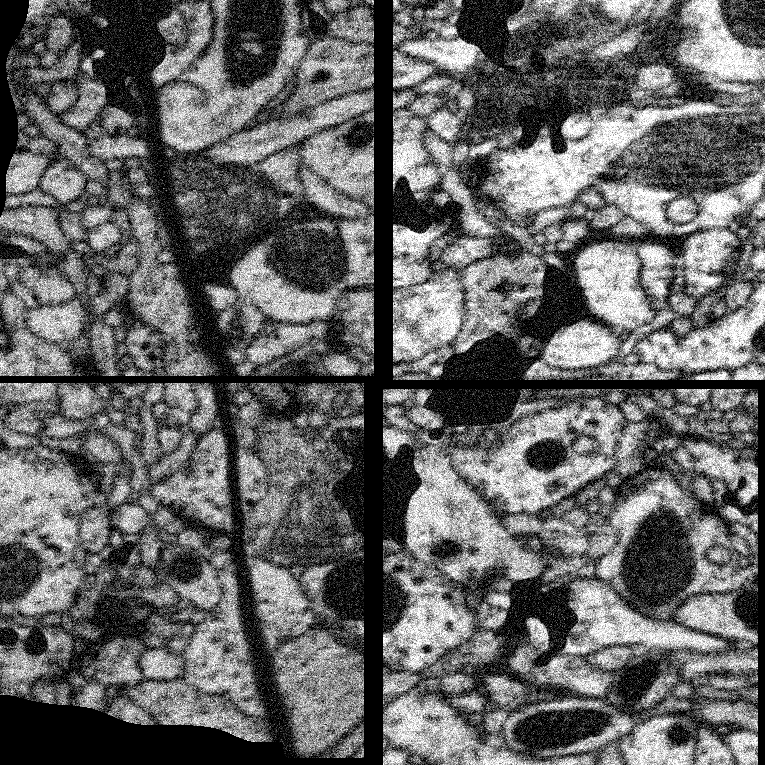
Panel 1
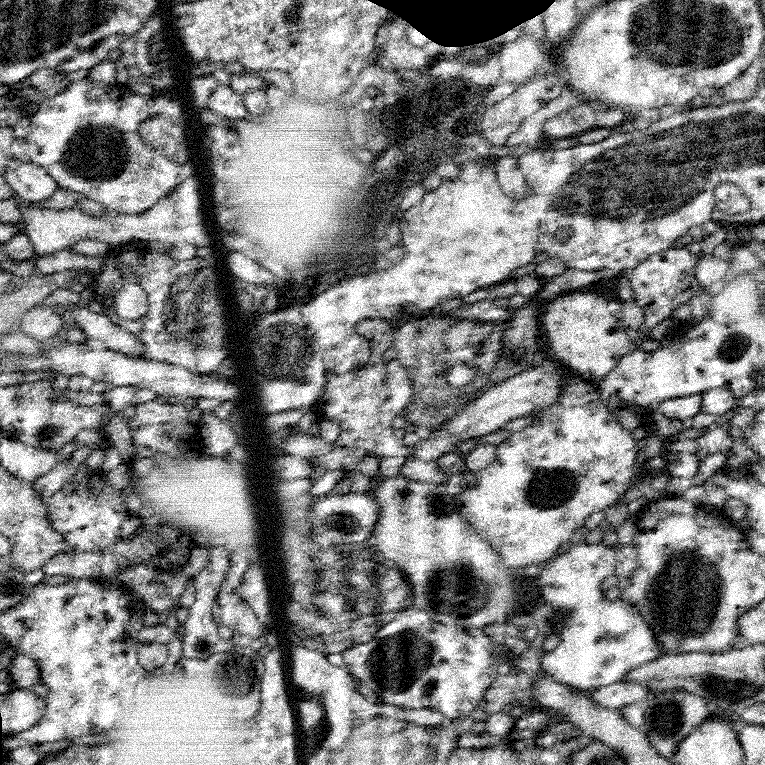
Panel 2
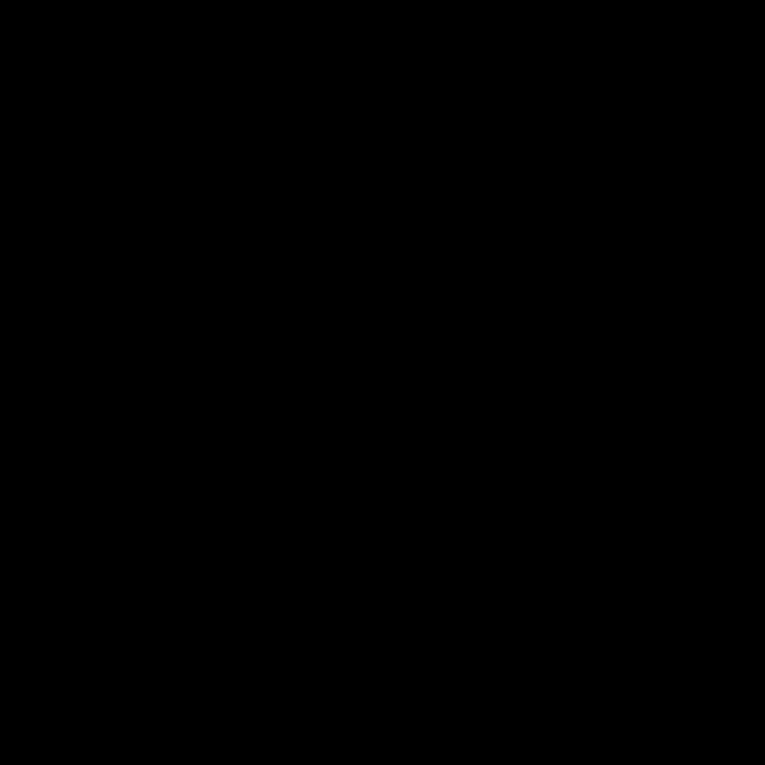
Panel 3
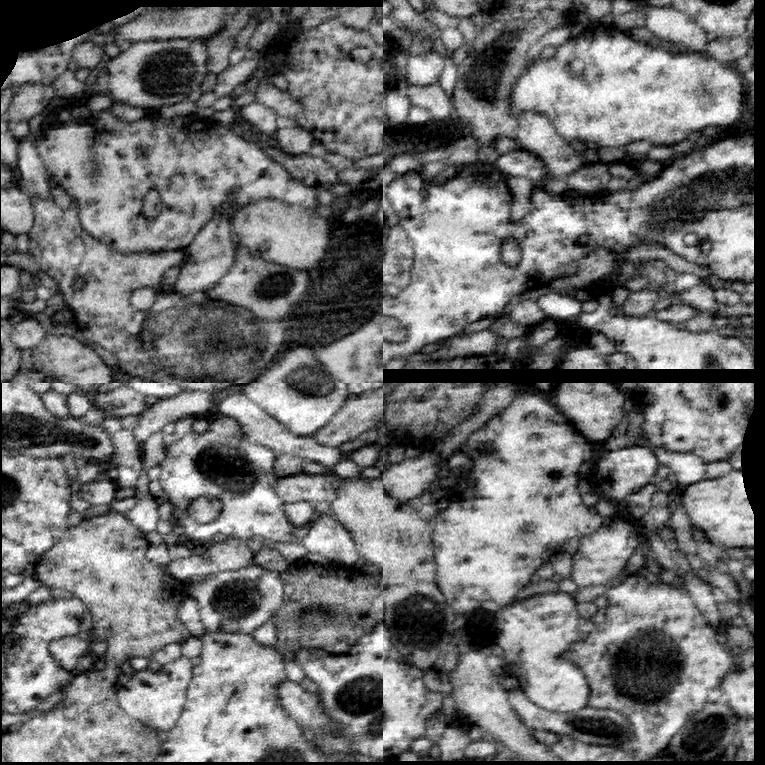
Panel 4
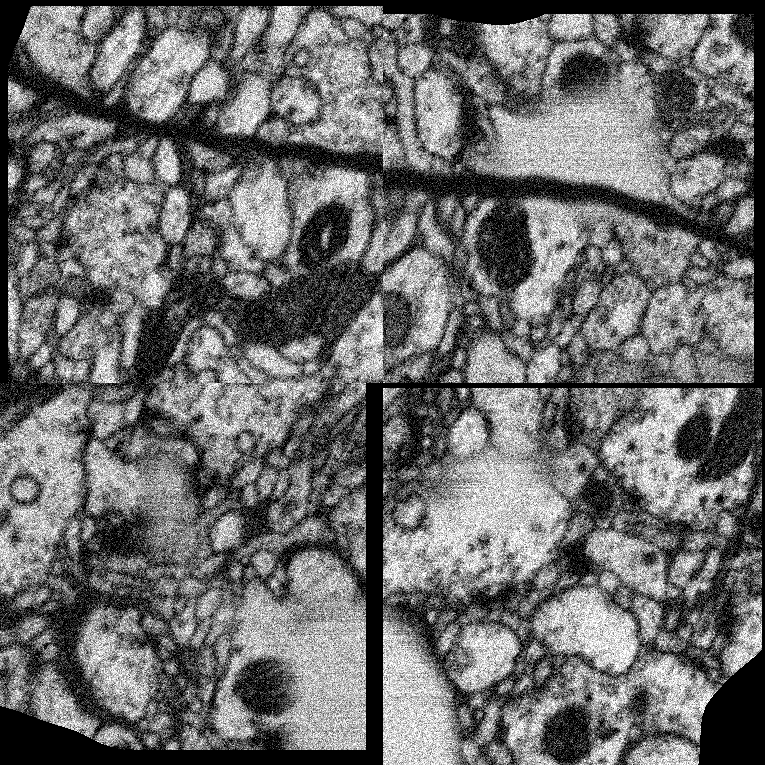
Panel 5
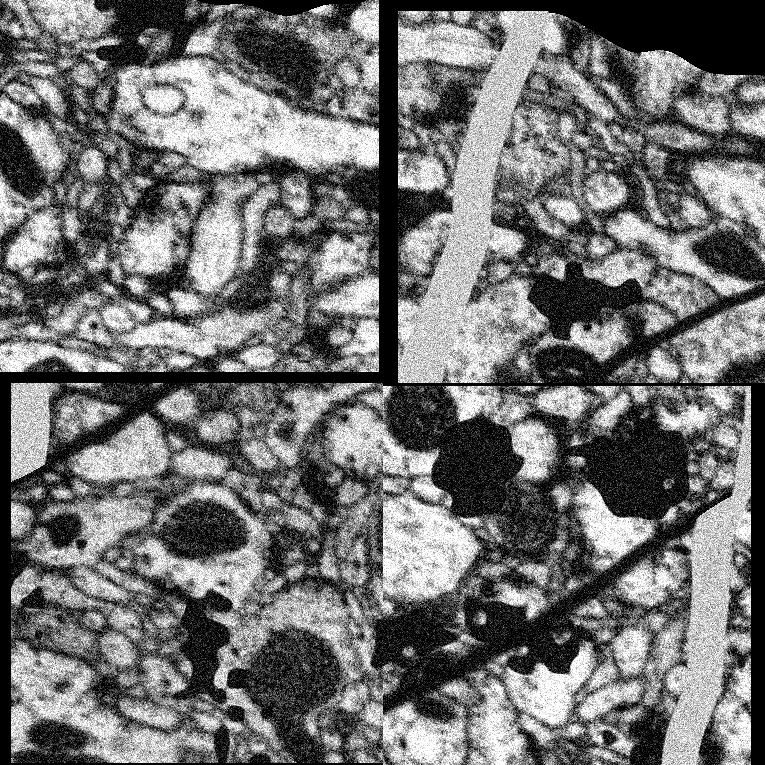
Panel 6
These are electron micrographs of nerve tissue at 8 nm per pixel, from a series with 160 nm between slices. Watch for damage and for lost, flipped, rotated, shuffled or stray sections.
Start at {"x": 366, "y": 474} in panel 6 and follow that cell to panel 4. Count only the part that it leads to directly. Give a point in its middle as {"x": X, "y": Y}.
{"x": 75, "y": 365}

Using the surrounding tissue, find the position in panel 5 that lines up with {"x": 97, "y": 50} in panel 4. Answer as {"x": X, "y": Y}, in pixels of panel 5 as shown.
{"x": 141, "y": 32}

